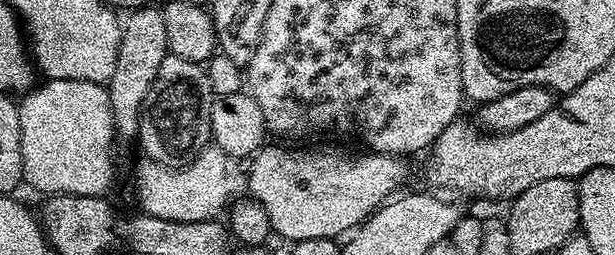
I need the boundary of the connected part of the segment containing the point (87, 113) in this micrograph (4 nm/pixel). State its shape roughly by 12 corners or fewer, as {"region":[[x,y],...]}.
{"region":[[52,78],[18,102],[22,177],[105,195],[109,89]]}

